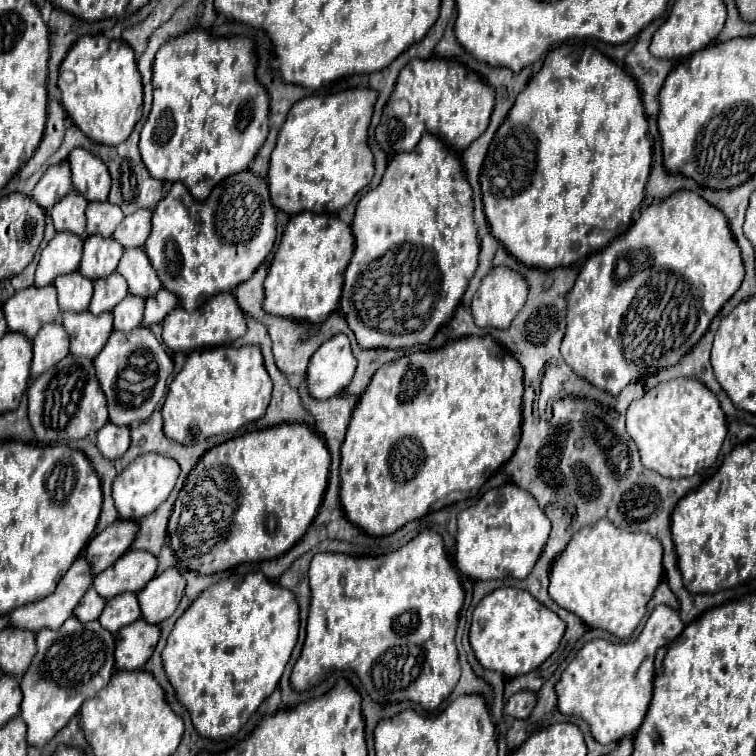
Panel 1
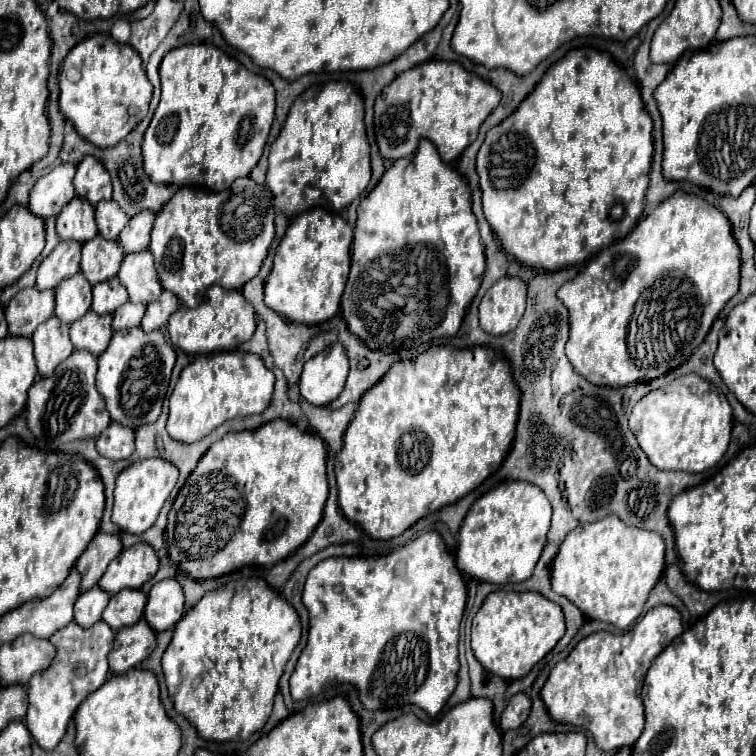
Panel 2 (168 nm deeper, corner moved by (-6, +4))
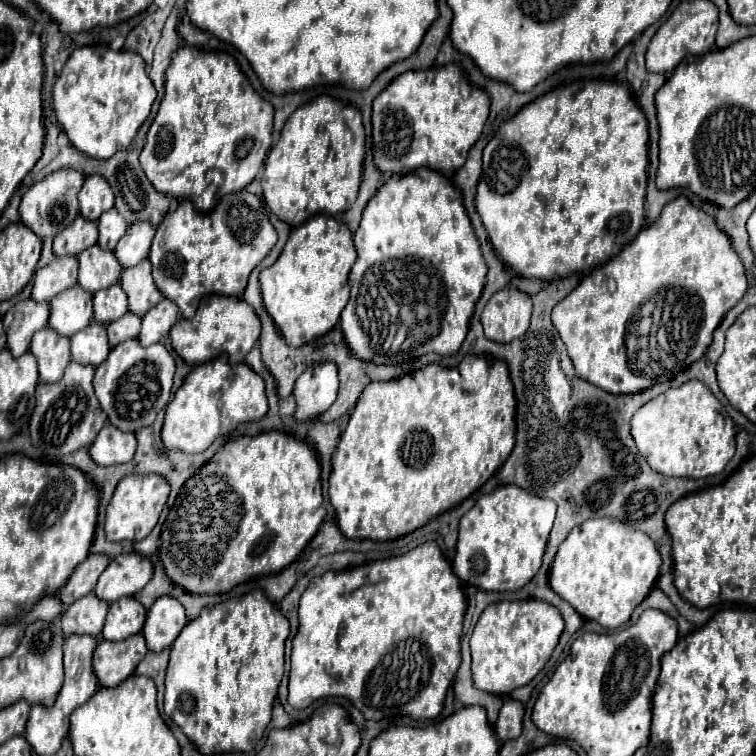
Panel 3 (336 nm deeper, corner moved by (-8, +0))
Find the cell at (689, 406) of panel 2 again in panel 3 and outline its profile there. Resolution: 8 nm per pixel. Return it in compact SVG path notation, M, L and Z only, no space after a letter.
M700 380L670 388L632 416L632 438L640 454L648 460L652 470L674 478L706 478L720 474L734 456L734 436L734 422L726 420L722 404Z

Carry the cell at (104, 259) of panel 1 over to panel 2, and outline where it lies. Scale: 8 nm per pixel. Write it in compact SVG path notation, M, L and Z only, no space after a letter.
M96 234L82 246L80 272L90 280L90 284L104 282L118 274L122 258L124 250L116 240L106 240L100 234Z

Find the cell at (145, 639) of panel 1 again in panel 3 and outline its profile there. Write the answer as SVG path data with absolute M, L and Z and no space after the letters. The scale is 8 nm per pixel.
M142 634L122 640L120 644L100 640L92 656L92 670L100 686L118 686L124 682L134 674L134 668L146 656L146 652L148 648Z

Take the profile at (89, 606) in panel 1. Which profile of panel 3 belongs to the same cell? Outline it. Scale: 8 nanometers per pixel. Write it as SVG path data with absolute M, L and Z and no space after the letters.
M94 594L80 598L72 606L68 606L62 614L64 636L88 634L98 638L106 622L106 612L108 612L108 604L98 600Z

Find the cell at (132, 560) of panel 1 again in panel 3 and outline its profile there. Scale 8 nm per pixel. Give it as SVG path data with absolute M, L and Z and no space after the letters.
M136 552L120 554L108 564L96 584L96 596L104 602L116 602L122 596L134 596L152 578L152 562Z

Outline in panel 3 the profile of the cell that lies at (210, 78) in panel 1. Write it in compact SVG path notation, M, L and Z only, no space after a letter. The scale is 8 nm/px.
M184 46L166 70L166 92L148 130L140 164L160 194L188 198L198 211L212 212L222 196L244 190L262 168L272 146L272 116L274 108L250 88L248 78L230 54L200 52Z

